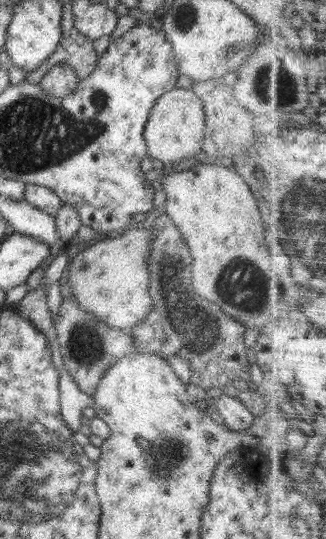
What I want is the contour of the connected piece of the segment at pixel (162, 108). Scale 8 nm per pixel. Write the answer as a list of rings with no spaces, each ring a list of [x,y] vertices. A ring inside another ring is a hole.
[[[177,88],[157,98],[145,124],[144,138],[148,157],[159,160],[166,166],[175,167],[183,158],[202,158],[202,144],[205,130],[205,112],[202,102],[192,90]]]

